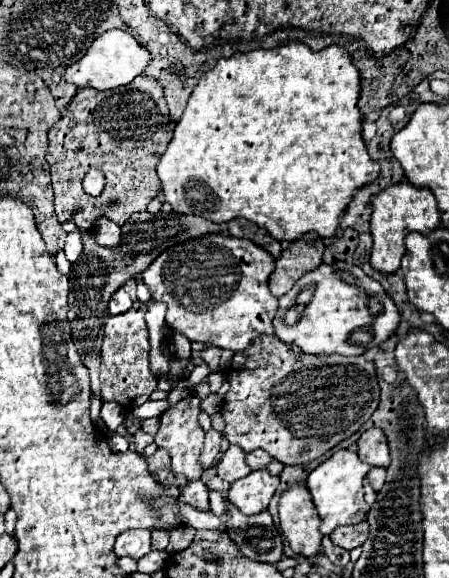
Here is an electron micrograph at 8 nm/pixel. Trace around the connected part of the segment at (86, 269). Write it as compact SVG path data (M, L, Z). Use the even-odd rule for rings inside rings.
M135 212L123 230L123 244L117 250L103 248L95 242L95 238L87 232L83 234L83 254L81 258L71 266L69 280L71 280L71 292L69 292L69 324L73 332L75 346L79 346L79 352L83 354L83 362L89 368L91 374L91 390L99 394L99 364L101 364L101 340L103 340L103 326L109 318L109 298L113 292L117 292L127 278L133 278L135 274L143 272L163 250L187 242L191 238L201 238L207 234L223 232L219 224L193 216L193 214L149 214L149 212Z

